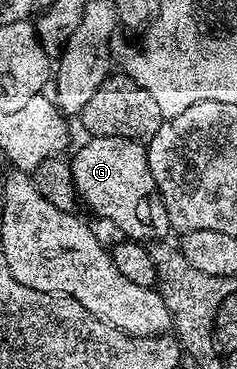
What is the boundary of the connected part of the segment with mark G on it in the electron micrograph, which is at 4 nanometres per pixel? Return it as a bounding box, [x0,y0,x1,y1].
[71,136,172,242]

